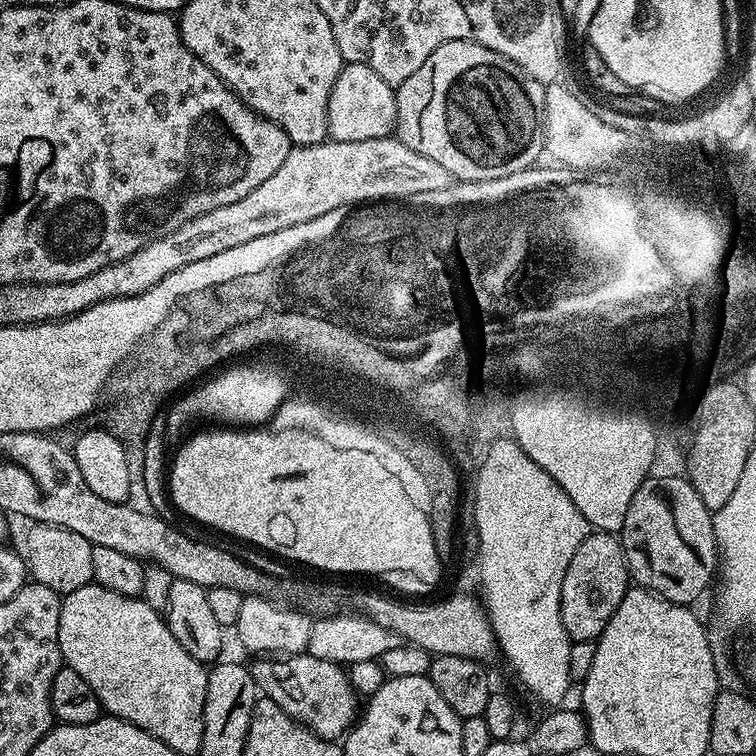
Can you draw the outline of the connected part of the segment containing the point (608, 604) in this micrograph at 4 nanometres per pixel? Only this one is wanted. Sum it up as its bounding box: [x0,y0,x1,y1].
[562,531,629,641]

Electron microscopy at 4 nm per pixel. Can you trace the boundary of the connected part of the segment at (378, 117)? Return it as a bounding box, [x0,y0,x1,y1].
[328,63,396,142]

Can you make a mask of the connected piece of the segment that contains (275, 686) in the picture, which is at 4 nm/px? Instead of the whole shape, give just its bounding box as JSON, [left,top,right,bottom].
[251,654,358,741]

